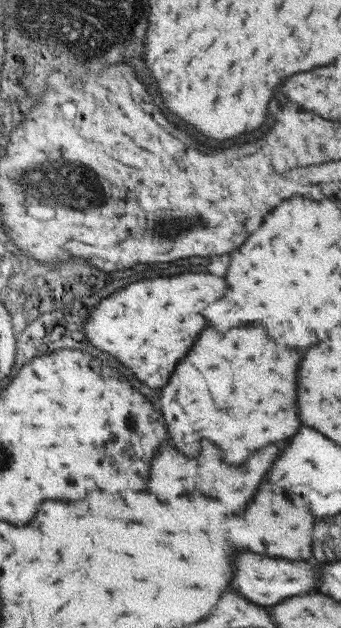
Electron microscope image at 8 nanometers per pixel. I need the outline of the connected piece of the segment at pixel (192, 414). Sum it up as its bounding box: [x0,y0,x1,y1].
[161,323,303,465]

